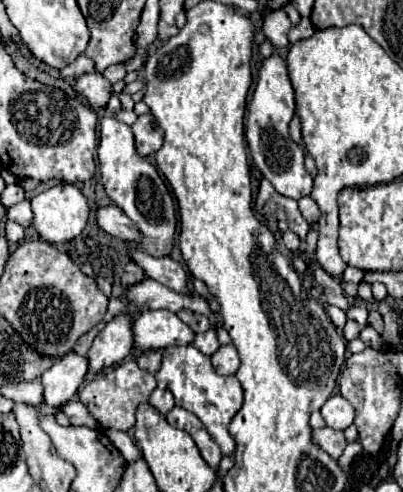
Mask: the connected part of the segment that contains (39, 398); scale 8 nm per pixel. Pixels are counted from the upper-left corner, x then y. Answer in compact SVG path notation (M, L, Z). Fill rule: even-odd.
M41 377L33 379L33 381L27 381L27 383L21 383L21 397L23 397L23 403L29 403L29 405L43 405L43 385L41 385Z

